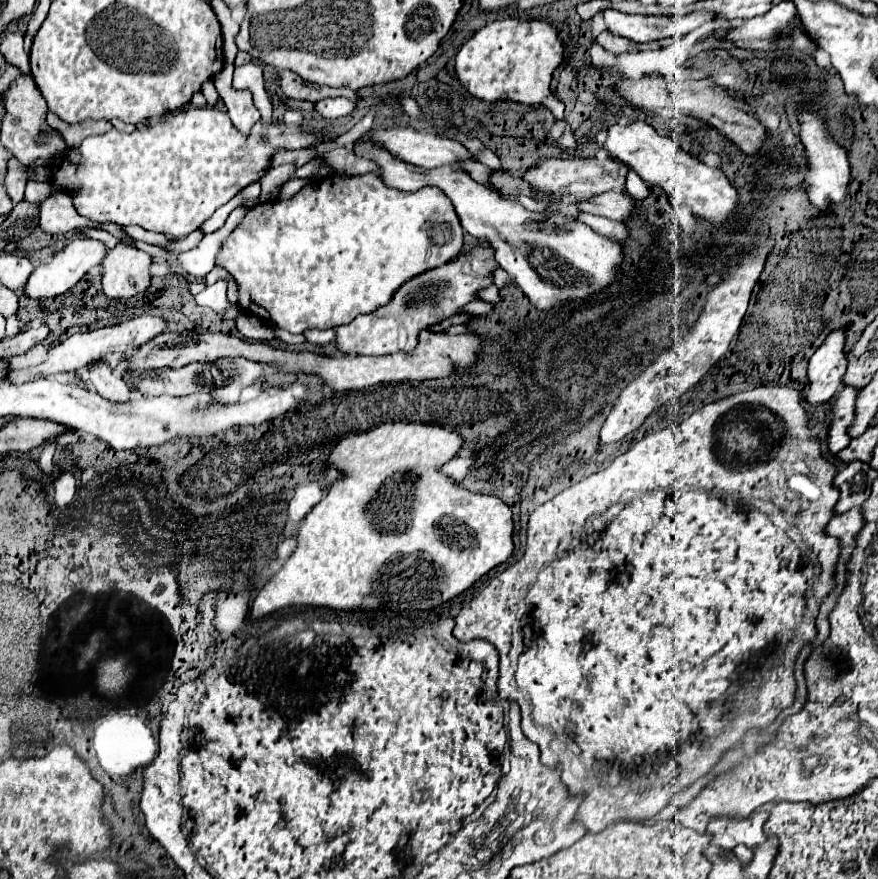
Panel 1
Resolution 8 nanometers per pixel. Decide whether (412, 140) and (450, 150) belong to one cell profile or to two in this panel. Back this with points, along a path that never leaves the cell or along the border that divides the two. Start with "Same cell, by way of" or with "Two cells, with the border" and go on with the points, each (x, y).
Same cell, by way of (416, 151)

